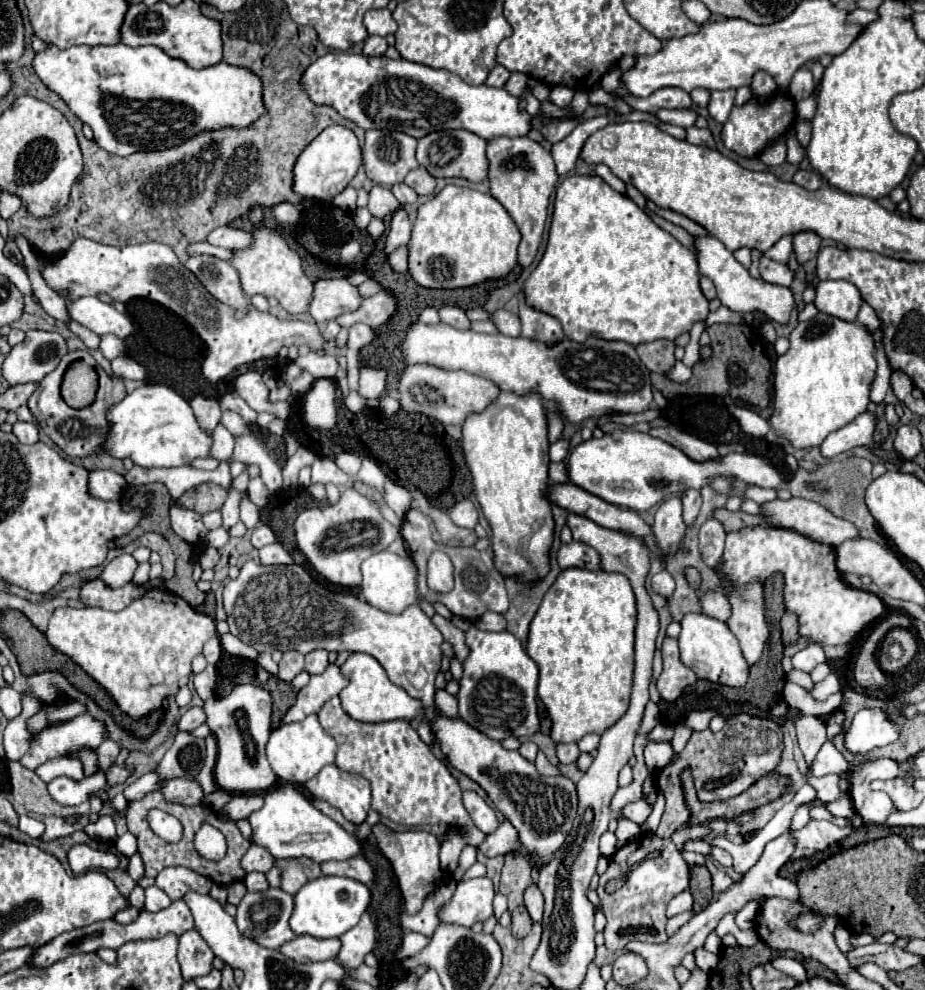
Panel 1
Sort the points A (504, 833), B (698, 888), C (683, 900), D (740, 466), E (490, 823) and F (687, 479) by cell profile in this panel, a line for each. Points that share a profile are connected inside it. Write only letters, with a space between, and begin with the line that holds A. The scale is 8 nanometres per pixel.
A
B
C
D F
E

